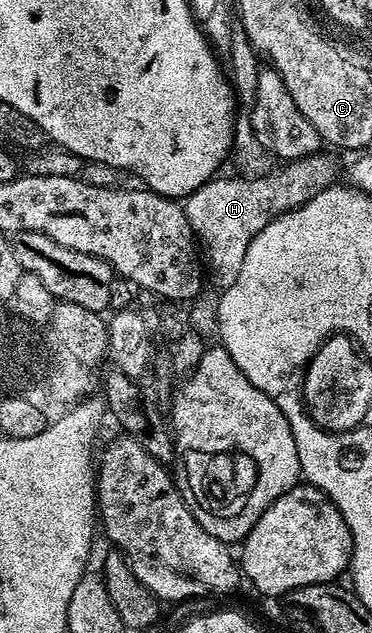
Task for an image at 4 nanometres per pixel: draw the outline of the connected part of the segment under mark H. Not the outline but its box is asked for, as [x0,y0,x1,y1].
[185,150,340,289]

